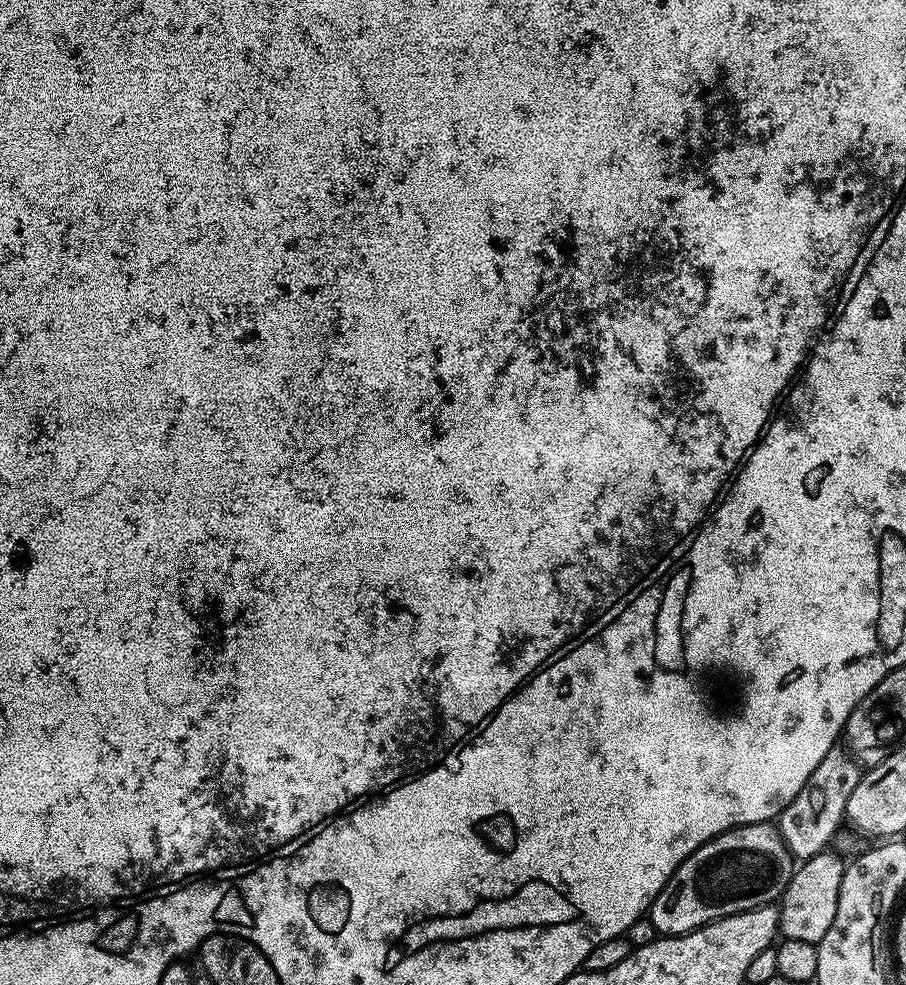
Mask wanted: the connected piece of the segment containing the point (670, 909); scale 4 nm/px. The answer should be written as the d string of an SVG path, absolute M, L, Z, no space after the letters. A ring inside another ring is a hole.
M775 823L743 824L741 828L707 840L694 854L680 863L678 870L666 882L666 886L656 895L650 909L650 919L661 937L685 936L696 928L702 928L713 920L724 920L739 912L749 912L764 904L779 901L784 895L794 871L794 857L784 845L779 827Z

